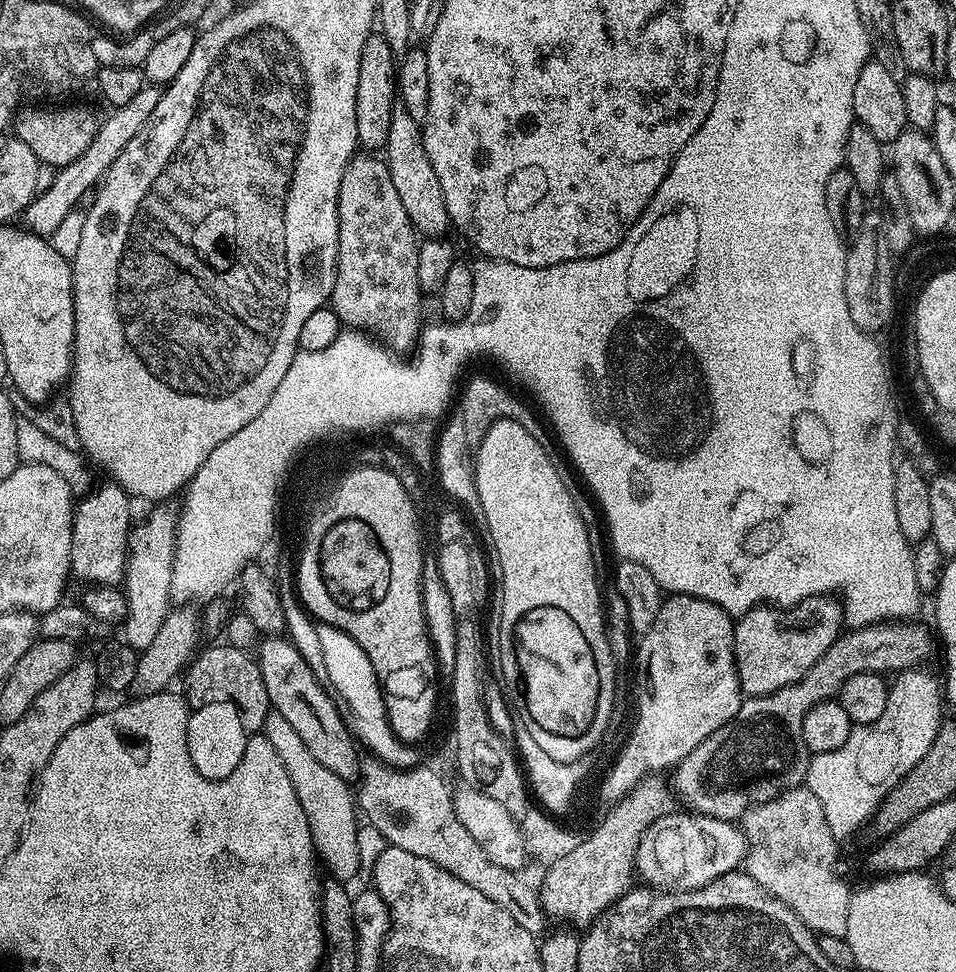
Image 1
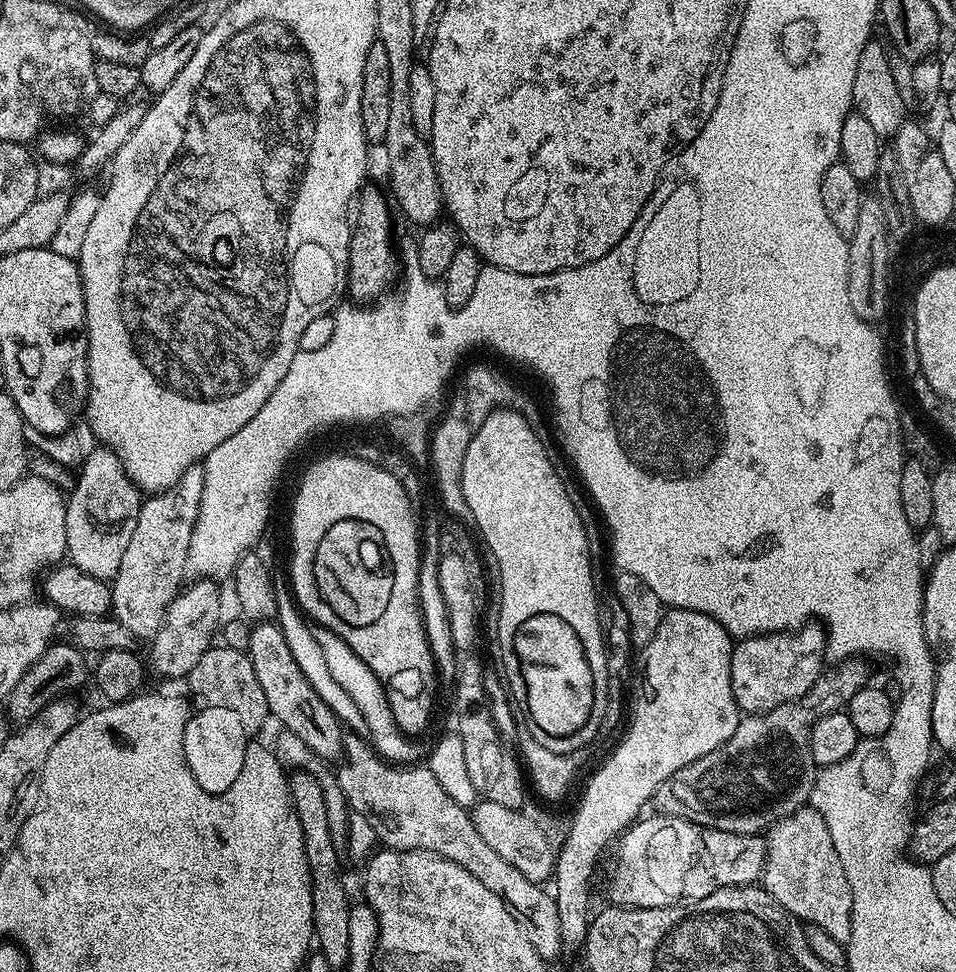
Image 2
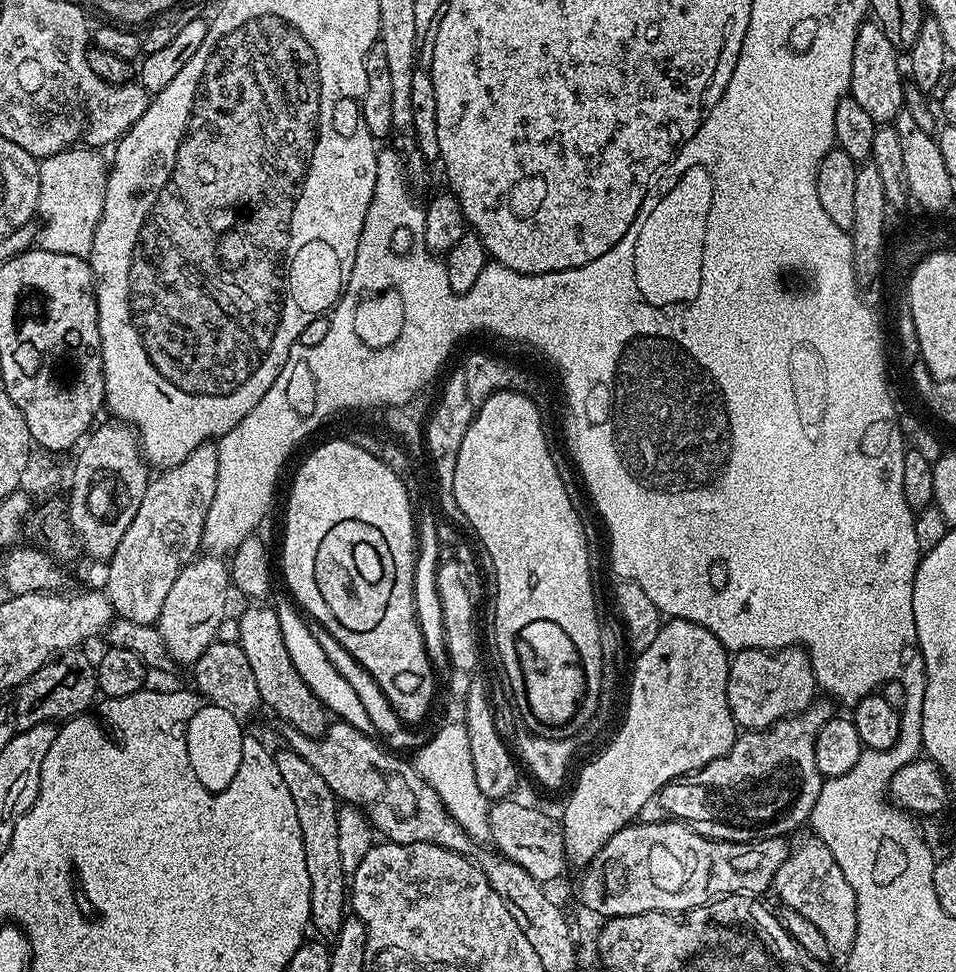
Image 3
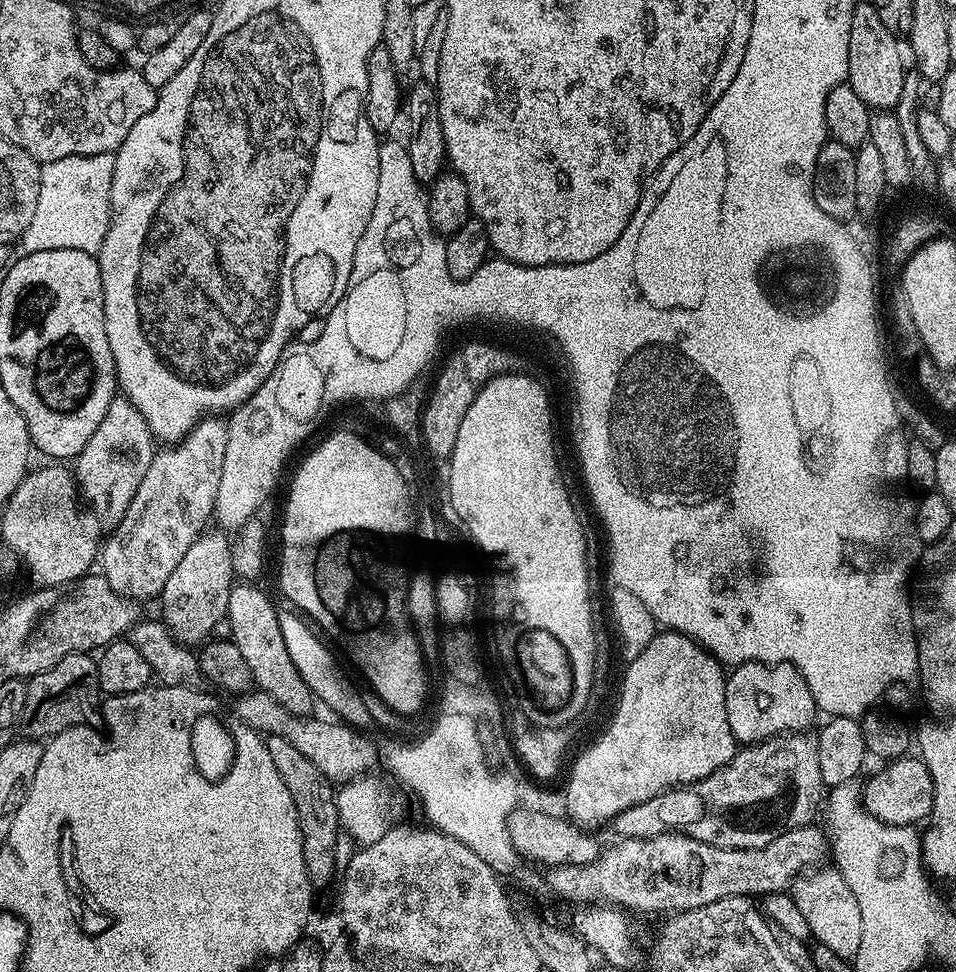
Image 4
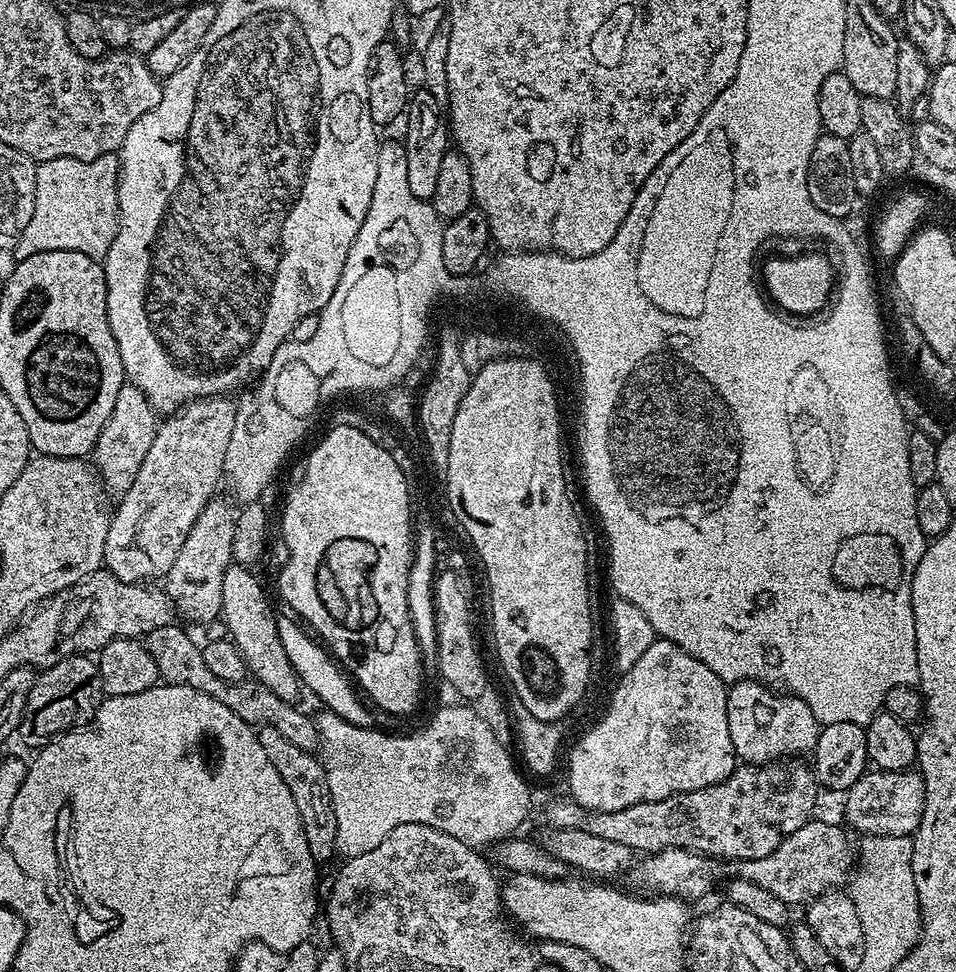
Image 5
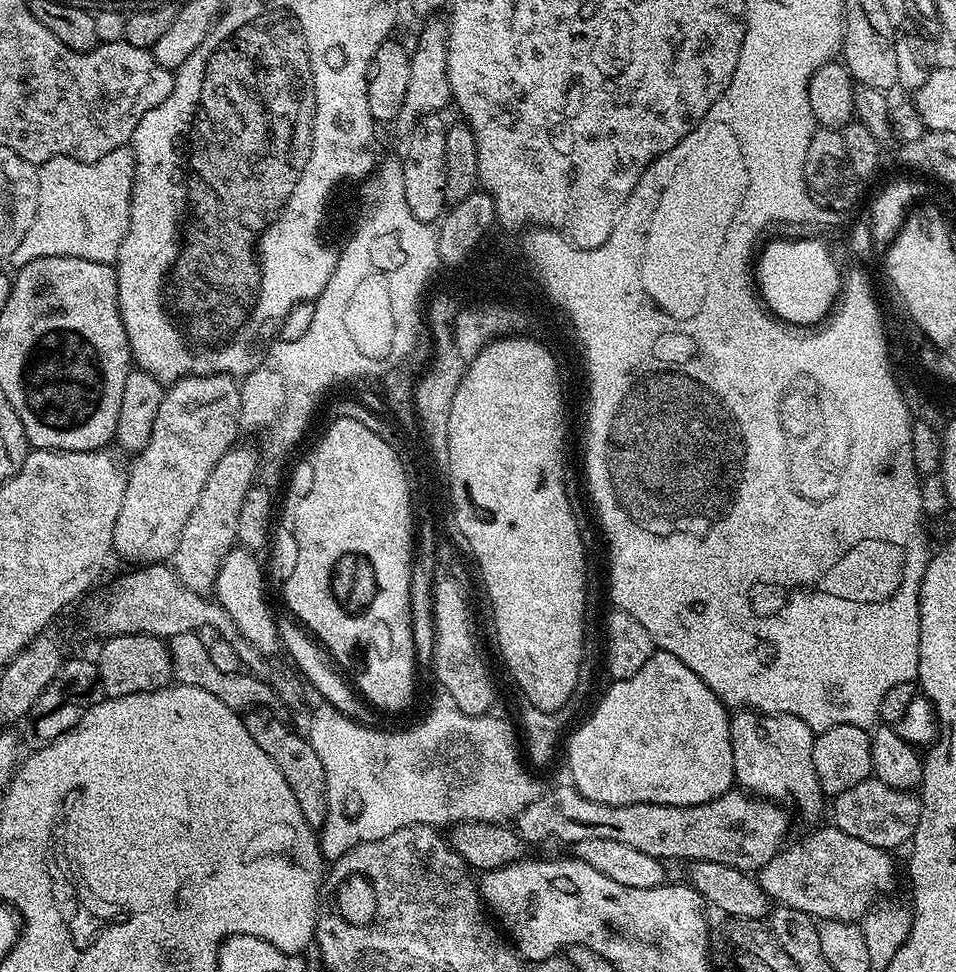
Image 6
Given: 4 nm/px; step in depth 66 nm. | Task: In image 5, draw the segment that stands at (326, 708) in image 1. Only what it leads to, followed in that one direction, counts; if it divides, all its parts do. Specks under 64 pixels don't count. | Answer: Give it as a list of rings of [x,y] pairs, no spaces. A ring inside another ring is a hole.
[[[233,566],[226,570],[222,578],[222,618],[228,627],[228,635],[238,646],[248,671],[255,680],[274,690],[278,698],[299,701],[302,685],[282,646],[276,625],[277,613],[272,613],[272,604],[268,601],[259,578],[252,572],[255,571],[248,566]]]

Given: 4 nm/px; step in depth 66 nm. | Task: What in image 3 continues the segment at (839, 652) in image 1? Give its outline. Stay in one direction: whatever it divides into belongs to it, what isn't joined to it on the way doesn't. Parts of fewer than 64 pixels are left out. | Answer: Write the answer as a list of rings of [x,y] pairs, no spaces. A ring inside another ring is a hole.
[[[817,698],[805,712],[768,728],[741,731],[722,758],[714,758],[698,771],[662,786],[642,806],[639,819],[645,824],[678,820],[708,840],[746,842],[768,836],[787,837],[799,824],[809,823],[814,802],[818,802],[822,777],[818,762],[814,762],[814,742],[818,730],[837,712],[831,699]]]

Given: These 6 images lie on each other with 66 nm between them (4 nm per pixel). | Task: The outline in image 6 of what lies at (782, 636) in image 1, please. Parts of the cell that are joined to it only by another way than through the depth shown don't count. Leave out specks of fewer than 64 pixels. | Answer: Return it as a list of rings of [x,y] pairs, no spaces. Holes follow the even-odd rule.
[[[740,710],[731,722],[735,783],[741,789],[768,798],[785,796],[808,820],[818,819],[823,812],[825,815],[826,794],[820,789],[814,770],[816,736],[802,718]]]

